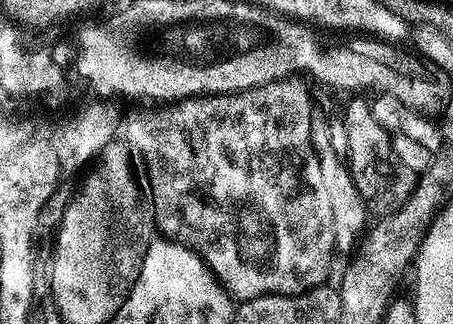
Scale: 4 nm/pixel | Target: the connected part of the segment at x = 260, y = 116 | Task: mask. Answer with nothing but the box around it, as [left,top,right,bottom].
[130,80,336,303]

